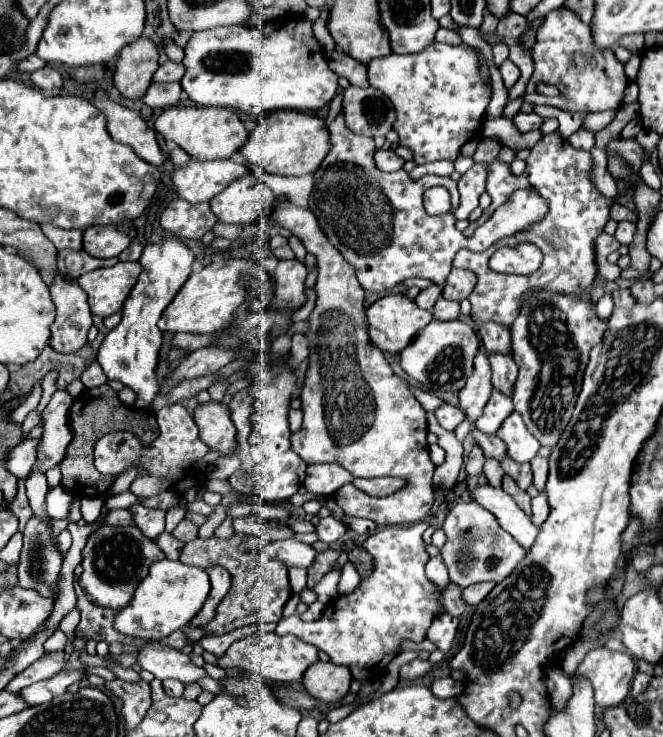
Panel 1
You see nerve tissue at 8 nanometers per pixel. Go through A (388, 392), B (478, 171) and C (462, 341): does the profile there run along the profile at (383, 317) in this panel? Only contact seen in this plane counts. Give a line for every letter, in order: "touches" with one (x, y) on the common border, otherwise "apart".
A: touches (368, 333)
B: apart
C: touches (415, 336)

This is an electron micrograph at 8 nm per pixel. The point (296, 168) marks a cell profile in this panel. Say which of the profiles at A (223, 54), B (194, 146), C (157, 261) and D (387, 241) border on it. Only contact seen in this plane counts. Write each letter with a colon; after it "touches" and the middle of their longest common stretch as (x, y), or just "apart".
A: touches (286, 109)
B: touches (244, 143)
C: apart
D: touches (328, 151)

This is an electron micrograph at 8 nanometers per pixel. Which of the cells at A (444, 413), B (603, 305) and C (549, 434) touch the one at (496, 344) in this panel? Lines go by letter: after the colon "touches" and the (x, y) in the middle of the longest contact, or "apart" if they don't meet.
A: apart
B: apart
C: touches (510, 340)

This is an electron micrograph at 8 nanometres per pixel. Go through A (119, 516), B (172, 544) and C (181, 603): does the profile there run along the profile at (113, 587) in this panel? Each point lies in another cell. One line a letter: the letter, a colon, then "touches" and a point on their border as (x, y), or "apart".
A: touches (115, 525)
B: touches (160, 547)
C: touches (139, 583)

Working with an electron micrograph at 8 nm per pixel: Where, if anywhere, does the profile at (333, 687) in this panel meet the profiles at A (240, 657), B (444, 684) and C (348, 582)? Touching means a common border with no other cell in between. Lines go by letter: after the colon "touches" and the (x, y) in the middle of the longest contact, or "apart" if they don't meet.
A: touches (307, 668)
B: apart
C: apart

